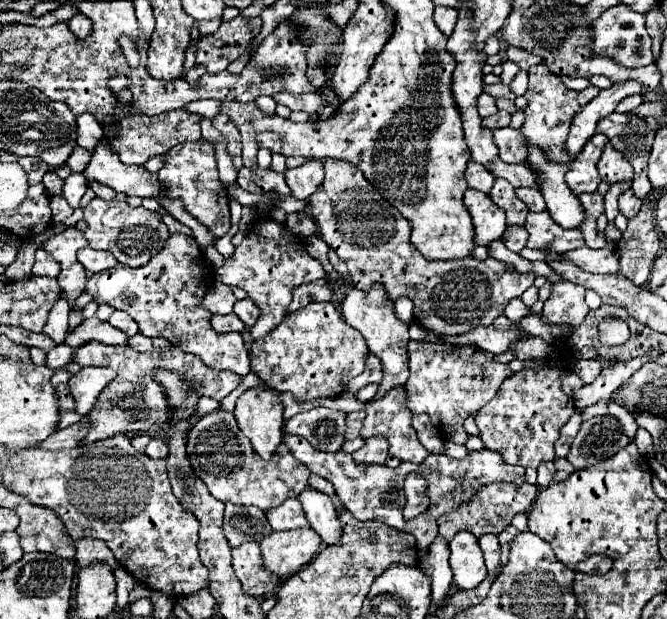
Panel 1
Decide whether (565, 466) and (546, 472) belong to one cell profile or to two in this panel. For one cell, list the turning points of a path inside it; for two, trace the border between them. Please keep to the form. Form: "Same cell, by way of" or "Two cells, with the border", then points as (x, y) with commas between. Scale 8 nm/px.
Two cells, with the border (554, 460), (556, 466), (556, 476), (554, 477), (555, 482)

